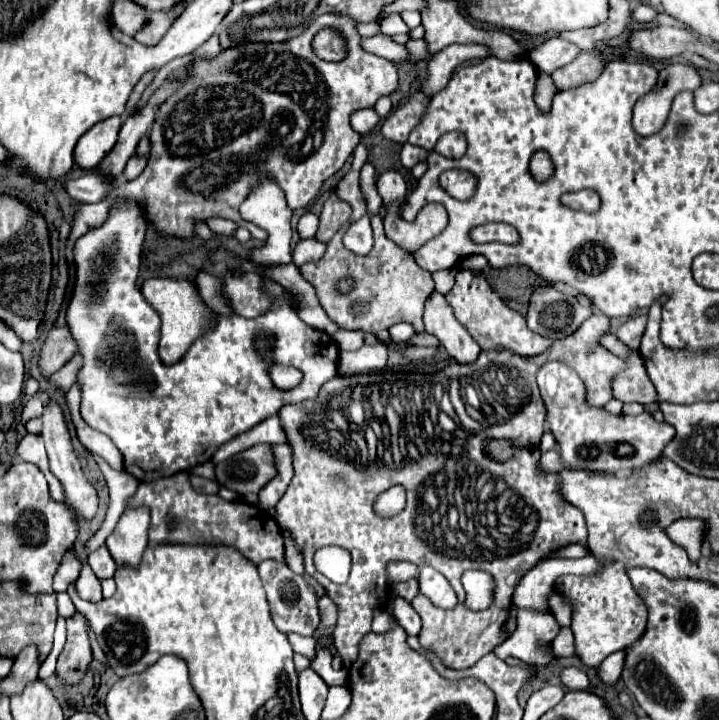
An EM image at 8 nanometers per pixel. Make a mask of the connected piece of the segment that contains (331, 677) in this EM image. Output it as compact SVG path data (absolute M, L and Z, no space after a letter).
M318 637L318 645L322 645L322 649L318 649L318 657L312 661L312 669L326 681L326 685L346 685L346 673L336 673L330 667L332 655L330 649L326 649L326 645L330 645L330 637Z

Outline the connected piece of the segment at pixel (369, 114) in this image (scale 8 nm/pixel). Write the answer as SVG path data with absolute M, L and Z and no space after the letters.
M356 109L350 117L350 125L358 131L358 133L368 133L374 129L374 125L378 123L378 113L374 109Z

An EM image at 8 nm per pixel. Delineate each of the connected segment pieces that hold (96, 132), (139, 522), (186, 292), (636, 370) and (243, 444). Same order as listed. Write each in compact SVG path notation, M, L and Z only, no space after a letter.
M108 117L106 121L94 125L90 133L82 135L76 149L74 149L74 161L82 169L94 169L114 147L118 139L122 119L120 117Z
M144 507L126 509L122 513L110 539L106 539L106 547L110 545L110 555L118 567L138 567L138 561L148 545L148 525L150 515Z
M152 277L146 279L142 285L142 295L154 309L158 309L162 317L162 339L158 347L158 355L164 365L174 365L180 361L180 357L190 349L192 341L198 339L204 331L210 331L216 321L214 321L214 311L202 301L196 285L192 279L186 277Z
M632 357L626 363L628 363L628 369L620 373L612 383L614 397L624 403L638 402L647 405L649 402L657 402L657 392L650 377L646 375L642 359Z
M268 417L266 421L254 425L254 429L248 429L246 433L240 433L238 437L234 437L234 441L228 441L226 445L222 445L222 449L214 453L212 463L220 463L226 457L232 457L234 453L248 449L250 445L256 445L256 443L284 443L284 441L286 437L278 417Z

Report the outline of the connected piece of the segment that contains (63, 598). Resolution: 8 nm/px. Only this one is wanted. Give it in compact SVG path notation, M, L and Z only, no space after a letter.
M58 593L58 615L62 617L70 617L70 613L74 615L74 605L72 605L72 599L68 597L68 593Z

